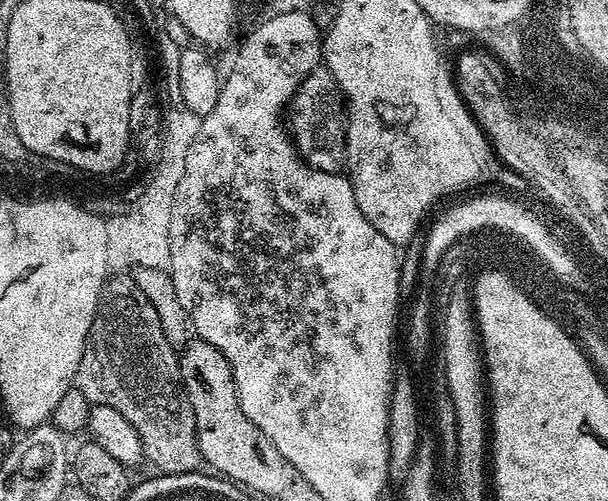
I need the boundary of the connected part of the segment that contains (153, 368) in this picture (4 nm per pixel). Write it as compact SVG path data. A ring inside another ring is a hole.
M112 282L104 302L98 303L74 388L82 391L92 405L114 407L118 415L132 424L138 439L142 439L147 464L152 464L156 471L192 475L201 468L194 407L190 407L184 390L180 353L166 339L154 305L146 295L137 292L132 282Z

